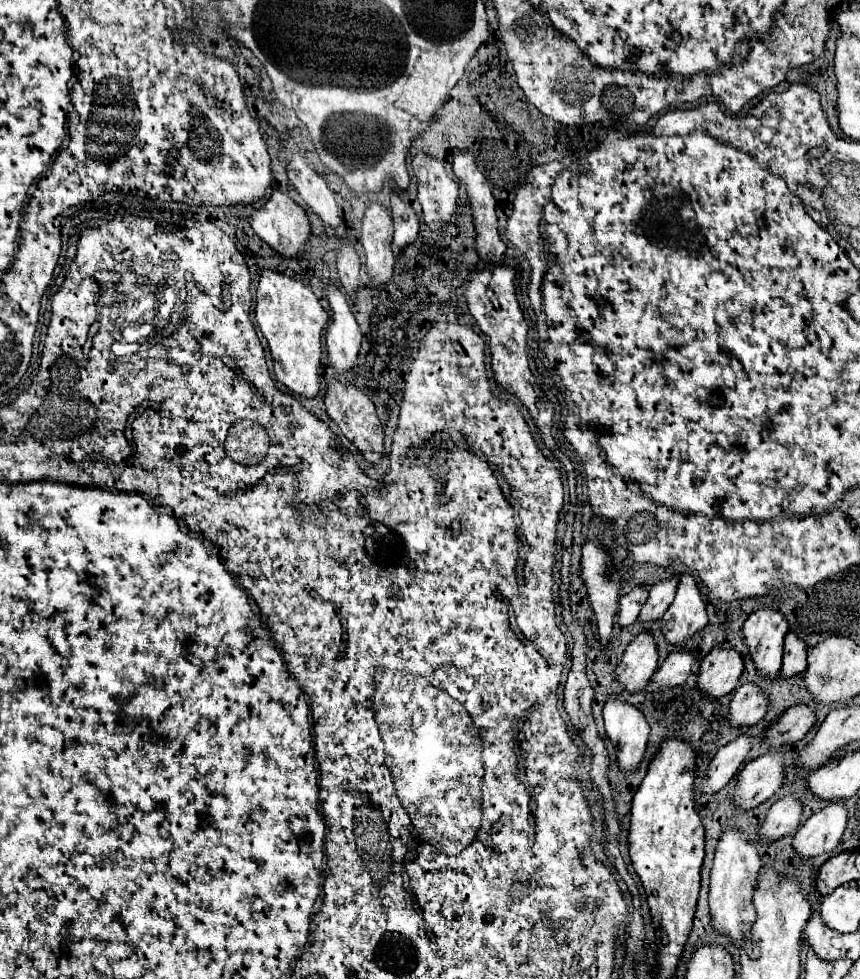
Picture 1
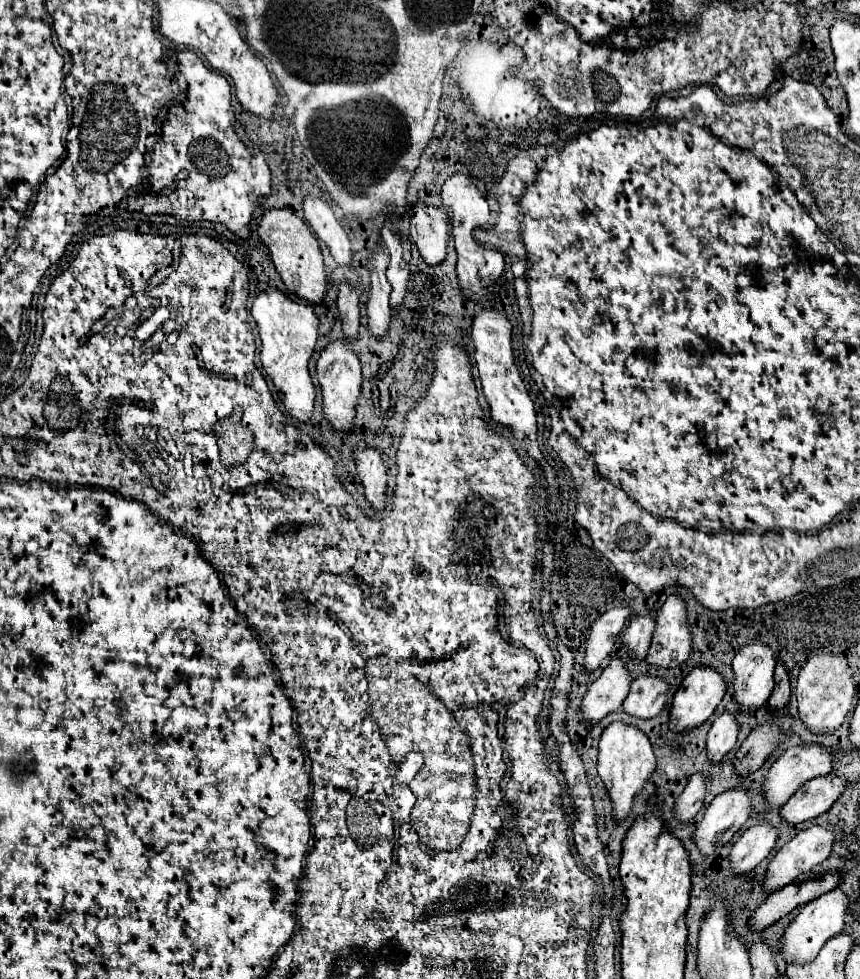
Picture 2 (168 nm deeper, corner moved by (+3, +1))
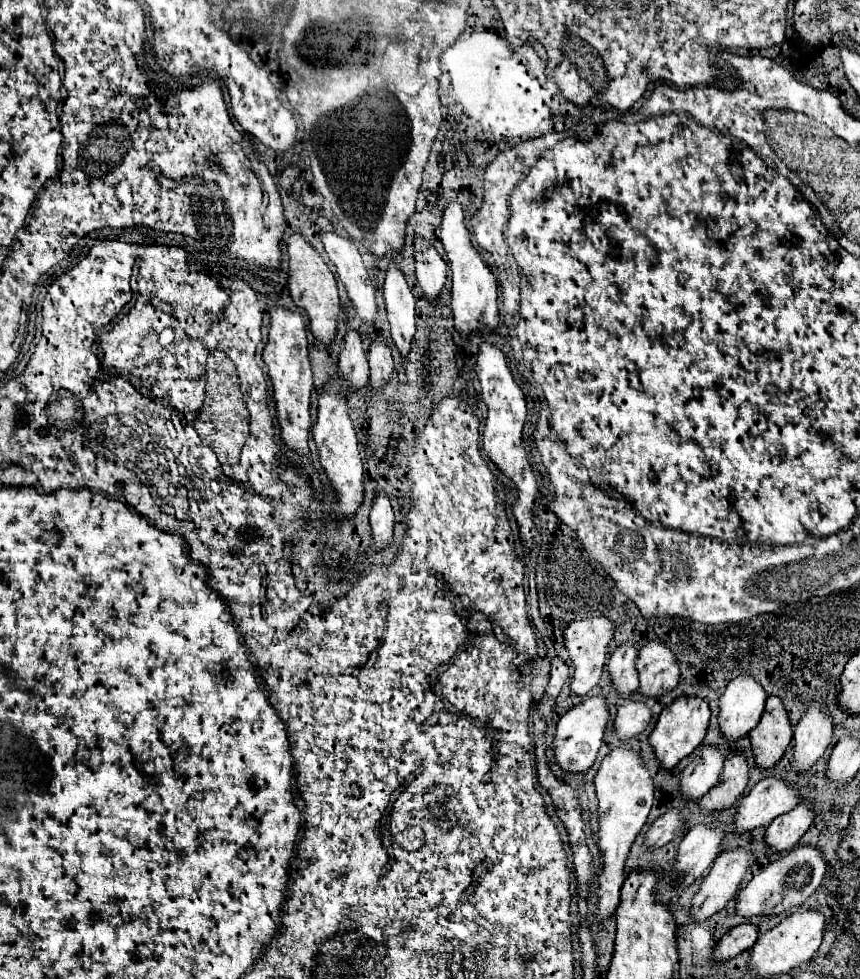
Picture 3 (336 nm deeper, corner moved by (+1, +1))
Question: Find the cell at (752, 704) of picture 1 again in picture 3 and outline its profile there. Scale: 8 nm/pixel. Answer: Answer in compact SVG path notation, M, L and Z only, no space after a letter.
M704 748L700 762L702 764L688 764L680 774L680 794L686 802L700 800L712 786L718 784L724 754L718 748Z

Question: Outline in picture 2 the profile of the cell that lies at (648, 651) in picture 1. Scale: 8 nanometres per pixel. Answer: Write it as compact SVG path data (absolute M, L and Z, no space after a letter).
M618 656L610 658L600 678L592 682L582 700L582 714L588 724L600 722L606 714L618 710L628 696L634 678L626 668L626 662Z

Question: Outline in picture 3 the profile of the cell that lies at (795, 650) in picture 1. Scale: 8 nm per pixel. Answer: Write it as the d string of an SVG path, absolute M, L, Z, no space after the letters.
M770 696L766 700L766 710L758 726L750 730L748 736L756 766L762 770L776 766L776 762L782 758L792 740L792 724L780 698Z

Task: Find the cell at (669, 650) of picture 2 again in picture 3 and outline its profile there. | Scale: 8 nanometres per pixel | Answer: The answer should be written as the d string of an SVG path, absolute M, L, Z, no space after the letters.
M652 640L638 650L638 676L640 692L648 698L658 698L674 690L680 682L680 668L674 654L660 642Z

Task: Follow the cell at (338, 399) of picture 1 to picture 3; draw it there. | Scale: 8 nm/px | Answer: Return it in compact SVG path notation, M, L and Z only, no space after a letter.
M380 494L374 502L370 512L370 526L372 526L372 538L376 542L376 550L382 552L384 548L390 546L394 534L394 512L386 494Z

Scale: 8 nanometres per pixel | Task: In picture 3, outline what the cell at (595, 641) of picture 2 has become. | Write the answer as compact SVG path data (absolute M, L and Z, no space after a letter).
M604 616L570 622L564 628L564 634L562 634L564 646L566 646L568 656L570 656L568 660L574 666L574 678L572 678L572 684L570 684L572 694L586 696L598 684L602 670L604 670L604 664L606 664L606 650L608 650L608 644L612 640L612 634L614 634L614 624Z

